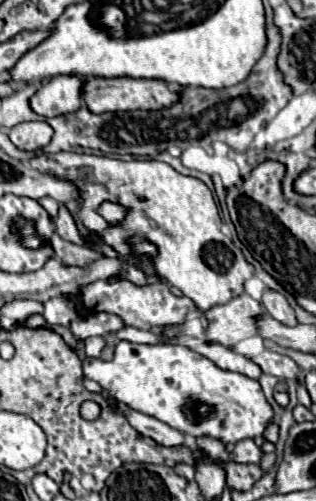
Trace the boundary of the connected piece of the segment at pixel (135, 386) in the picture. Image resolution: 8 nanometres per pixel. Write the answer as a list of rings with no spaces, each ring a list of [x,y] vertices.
[[[119,342],[115,346],[115,358],[109,362],[85,358],[83,374],[101,384],[117,402],[177,428],[187,438],[213,436],[225,444],[235,444],[243,438],[261,436],[273,420],[273,410],[257,380],[221,370],[187,346]]]

